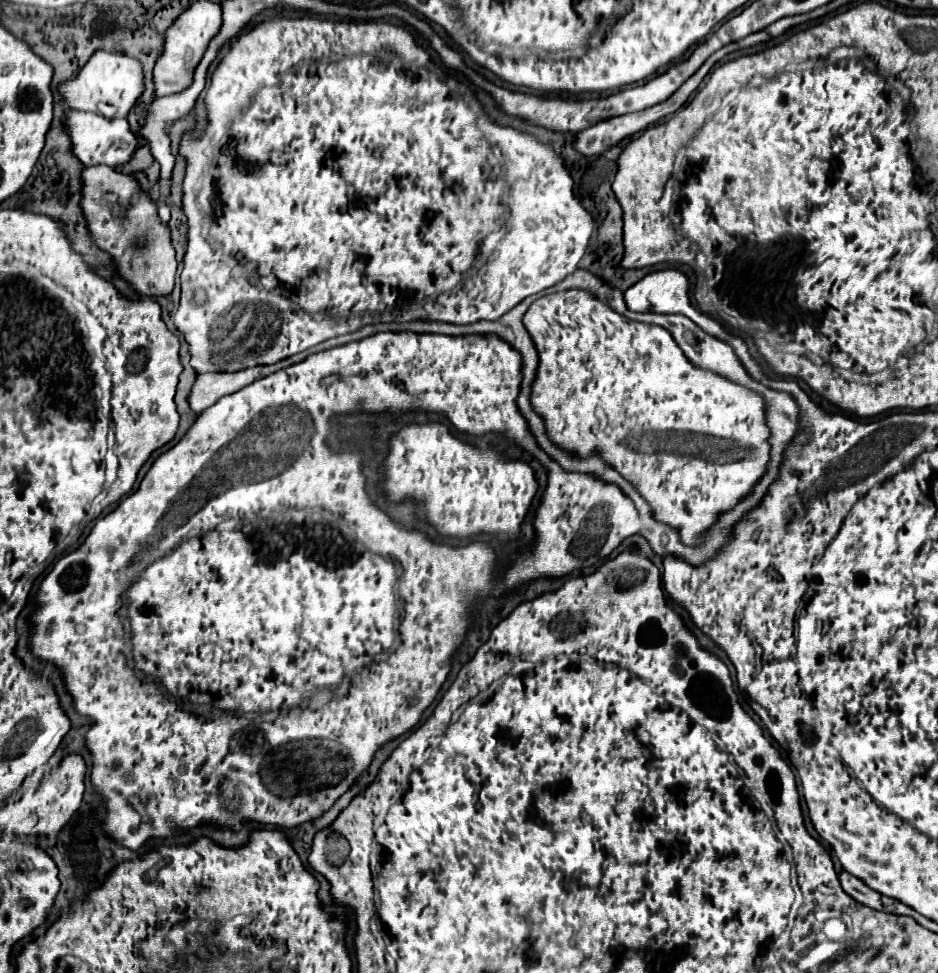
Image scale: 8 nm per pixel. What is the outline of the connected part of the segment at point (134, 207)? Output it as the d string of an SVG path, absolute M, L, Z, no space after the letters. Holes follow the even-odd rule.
M96 165L84 169L84 199L82 209L88 219L88 231L96 245L108 251L120 275L142 295L168 295L174 289L174 273L176 273L176 251L172 245L170 227L160 221L158 207L150 199L146 191L142 191L140 183L132 175L124 175L114 171L108 165ZM116 215L124 217L124 225L118 227L112 219ZM138 239L146 239L146 245L140 249L136 245Z

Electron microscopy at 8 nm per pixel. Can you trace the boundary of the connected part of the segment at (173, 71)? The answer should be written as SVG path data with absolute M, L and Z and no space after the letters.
M196 1L176 19L176 23L166 33L164 53L154 69L154 85L158 97L182 93L192 83L192 73L200 63L200 57L204 55L208 41L212 41L212 37L216 37L216 33L220 31L220 25L222 25L222 9L218 3L212 1Z

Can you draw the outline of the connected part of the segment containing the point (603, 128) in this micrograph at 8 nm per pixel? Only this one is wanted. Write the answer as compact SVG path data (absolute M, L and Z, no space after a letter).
M750 35L748 37L744 37L744 39L740 39L740 41L734 41L734 43L730 43L730 45L726 45L726 47L722 47L720 51L716 51L712 57L708 57L708 61L706 61L706 65L704 67L700 67L690 79L688 79L688 83L686 85L682 85L676 93L672 93L672 97L668 97L668 101L662 101L660 105L654 105L654 107L650 107L650 109L644 109L644 111L638 111L638 113L628 113L628 115L620 115L620 117L612 117L612 119L606 119L606 121L600 121L598 125L592 125L590 129L586 129L586 131L582 131L582 133L578 133L576 135L576 139L574 139L574 149L576 151L580 151L580 155L584 155L584 157L594 157L594 155L602 155L606 149L610 149L612 145L616 145L618 141L622 141L624 137L630 137L630 135L634 135L634 133L638 133L638 131L644 131L648 125L654 125L654 123L658 123L660 119L664 119L664 117L668 117L668 115L672 115L672 113L676 113L684 103L686 103L686 99L698 89L698 85L702 83L702 79L706 77L706 73L712 69L712 65L714 63L718 63L724 55L728 55L728 53L732 53L732 51L736 51L736 49L744 49L744 47L750 47L750 45L754 45L754 43L750 43Z

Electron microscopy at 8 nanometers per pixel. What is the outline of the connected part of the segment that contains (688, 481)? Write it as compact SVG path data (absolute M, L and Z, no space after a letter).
M570 289L570 291L562 291L562 293L550 293L550 295L536 299L524 315L524 326L530 331L536 347L540 349L538 351L540 363L544 365L542 369L538 367L538 375L536 375L534 385L532 385L532 397L530 399L532 399L534 409L544 417L550 439L556 445L560 445L568 451L574 451L576 455L578 453L586 455L590 449L598 449L602 453L604 461L614 465L628 481L632 481L638 487L640 495L644 495L644 473L650 473L652 481L648 481L648 503L654 511L654 517L658 521L678 529L680 537L686 545L696 545L700 541L700 533L716 521L716 515L720 511L726 511L732 505L736 505L736 501L742 495L746 495L748 491L752 491L754 483L762 477L766 463L768 463L768 435L770 435L768 427L764 425L764 401L762 401L762 397L740 387L740 385L736 385L736 383L732 383L732 381L728 381L728 379L724 379L724 377L720 377L720 375L716 375L716 373L712 373L712 371L694 367L684 357L682 349L676 345L676 341L672 339L672 335L666 329L662 329L658 325L644 325L644 323L628 321L628 319L620 317L618 313L612 313L612 309L608 305L600 305L600 301L594 299L588 291L578 291L578 289Z

